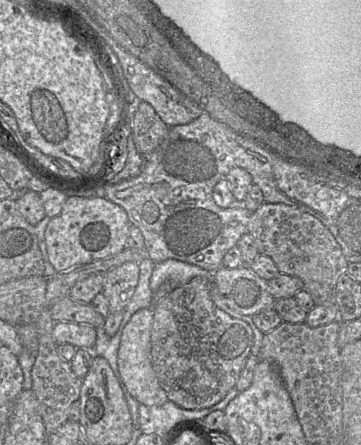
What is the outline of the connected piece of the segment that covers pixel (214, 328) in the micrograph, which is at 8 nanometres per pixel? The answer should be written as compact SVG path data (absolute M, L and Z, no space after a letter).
M197 276L173 289L152 306L154 315L151 328L151 361L168 400L182 409L197 410L220 402L235 388L247 357L251 354L253 332L244 321L237 320L220 310L211 298L211 283Z

